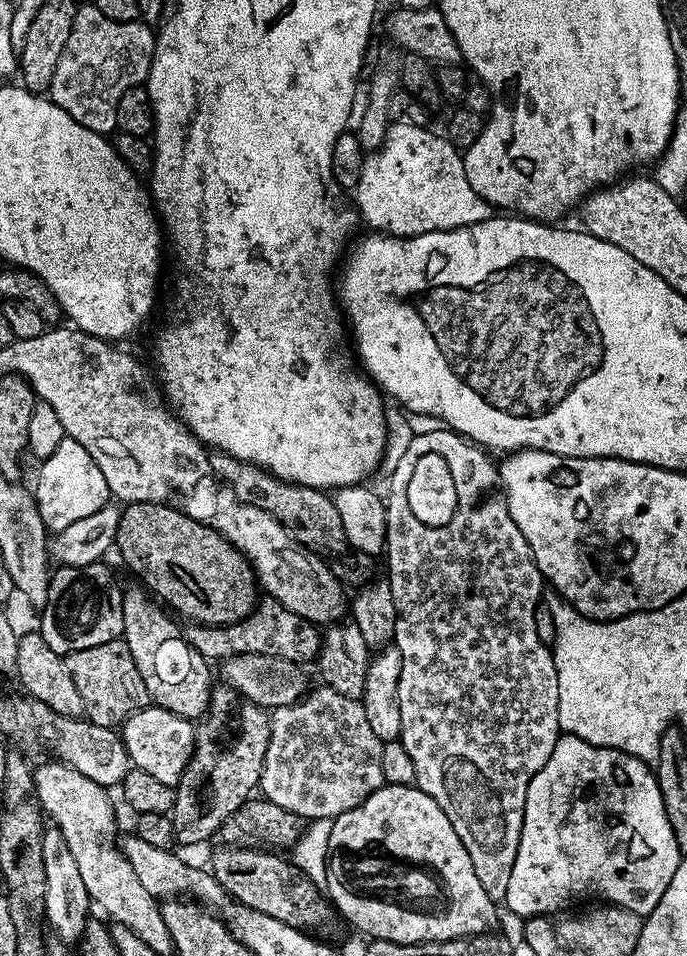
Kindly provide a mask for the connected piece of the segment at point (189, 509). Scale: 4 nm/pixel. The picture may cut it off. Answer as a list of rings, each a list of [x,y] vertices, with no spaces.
[[[213,475],[202,477],[184,498],[184,513],[225,536],[244,555],[259,587],[271,599],[315,624],[330,624],[339,621],[343,612],[345,615],[348,608],[345,587],[333,576],[325,557],[299,544],[266,510],[242,502],[234,490]]]

